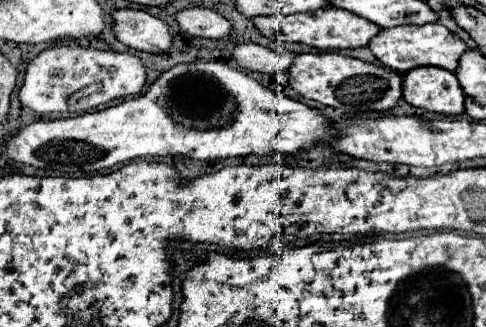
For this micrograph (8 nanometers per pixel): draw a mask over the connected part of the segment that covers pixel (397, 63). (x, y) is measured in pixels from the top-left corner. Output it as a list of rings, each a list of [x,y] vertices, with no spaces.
[[[441,23],[435,25],[399,25],[395,29],[381,29],[377,37],[371,39],[369,43],[371,53],[389,69],[395,69],[399,73],[407,73],[407,69],[419,67],[419,65],[433,65],[447,69],[451,73],[457,71],[459,59],[463,53],[469,51],[463,39],[459,39],[455,33],[451,33],[447,27]]]

